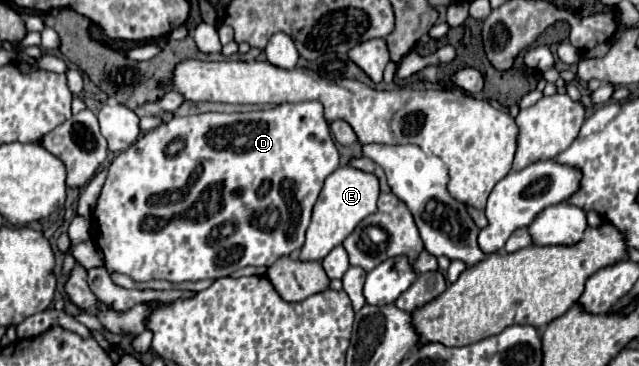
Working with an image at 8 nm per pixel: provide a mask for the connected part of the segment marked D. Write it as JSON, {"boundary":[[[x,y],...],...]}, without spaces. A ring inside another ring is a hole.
{"boundary":[[[302,101],[302,103],[282,103],[268,111],[252,111],[252,113],[202,113],[192,117],[174,117],[166,125],[142,135],[134,145],[126,151],[118,153],[108,167],[108,175],[96,207],[92,211],[92,239],[102,249],[106,257],[106,269],[130,275],[136,281],[150,279],[166,279],[172,283],[182,281],[200,281],[200,279],[216,279],[224,275],[234,275],[238,269],[246,265],[266,265],[270,267],[276,259],[290,255],[304,245],[304,233],[310,223],[312,207],[318,199],[318,193],[324,185],[324,179],[338,169],[338,149],[330,137],[328,123],[322,113],[322,105],[318,101]]]}

